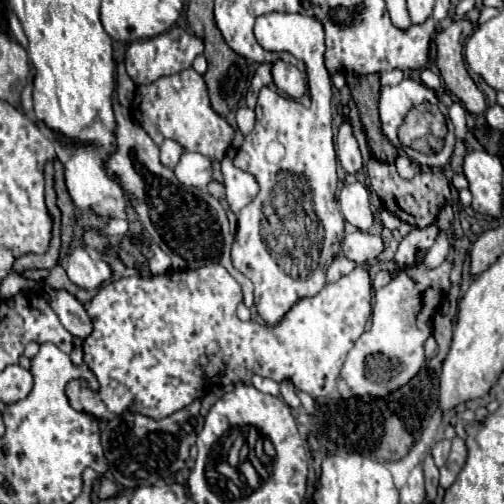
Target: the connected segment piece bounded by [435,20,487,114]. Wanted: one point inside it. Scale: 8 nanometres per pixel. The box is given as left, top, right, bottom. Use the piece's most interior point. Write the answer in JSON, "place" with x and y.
{"place":[450,41]}

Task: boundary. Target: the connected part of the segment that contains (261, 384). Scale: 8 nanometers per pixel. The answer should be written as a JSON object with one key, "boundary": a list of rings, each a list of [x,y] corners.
{"boundary":[[[255,376],[255,378],[253,378],[253,386],[255,386],[257,390],[265,392],[265,394],[275,394],[275,396],[279,396],[279,384],[273,382],[273,380],[269,380],[269,378]]]}

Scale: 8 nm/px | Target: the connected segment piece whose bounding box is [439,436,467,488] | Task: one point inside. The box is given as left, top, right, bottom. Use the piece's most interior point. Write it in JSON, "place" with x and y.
{"place":[458,455]}

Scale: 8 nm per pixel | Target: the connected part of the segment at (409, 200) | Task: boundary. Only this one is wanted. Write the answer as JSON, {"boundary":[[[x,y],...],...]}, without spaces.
{"boundary":[[[373,154],[369,156],[367,162],[367,174],[371,180],[373,190],[377,192],[377,196],[381,198],[385,210],[389,210],[391,214],[399,216],[403,222],[409,222],[415,228],[427,228],[435,222],[439,210],[445,206],[445,202],[451,198],[451,186],[449,180],[445,178],[445,174],[441,170],[421,171],[411,180],[405,180],[397,174],[395,166],[389,162],[381,162],[377,160]]]}

